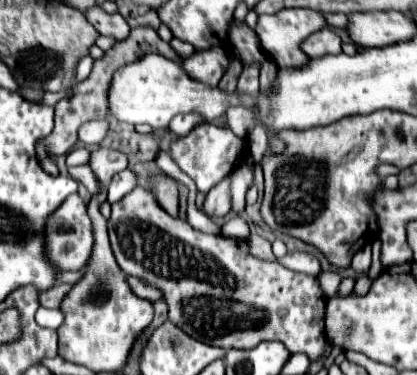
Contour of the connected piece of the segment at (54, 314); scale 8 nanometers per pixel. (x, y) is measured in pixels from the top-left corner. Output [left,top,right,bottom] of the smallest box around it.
[36,307,64,329]

